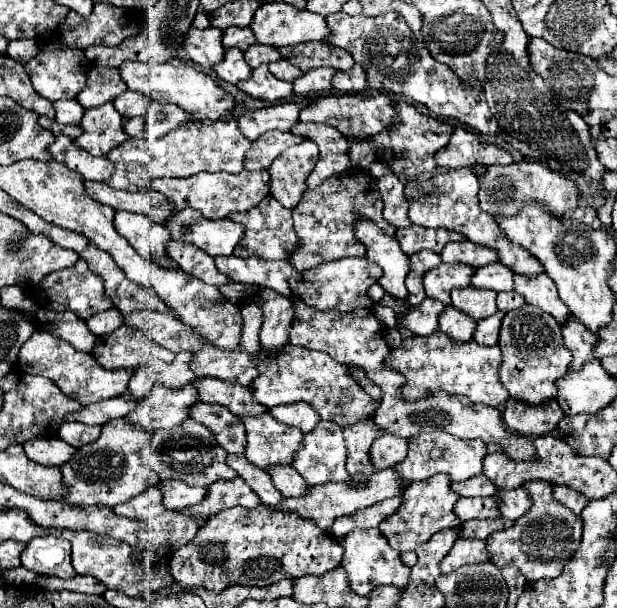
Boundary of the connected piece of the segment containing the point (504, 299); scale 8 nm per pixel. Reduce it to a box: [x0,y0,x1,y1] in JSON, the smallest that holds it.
[498,292,524,312]

